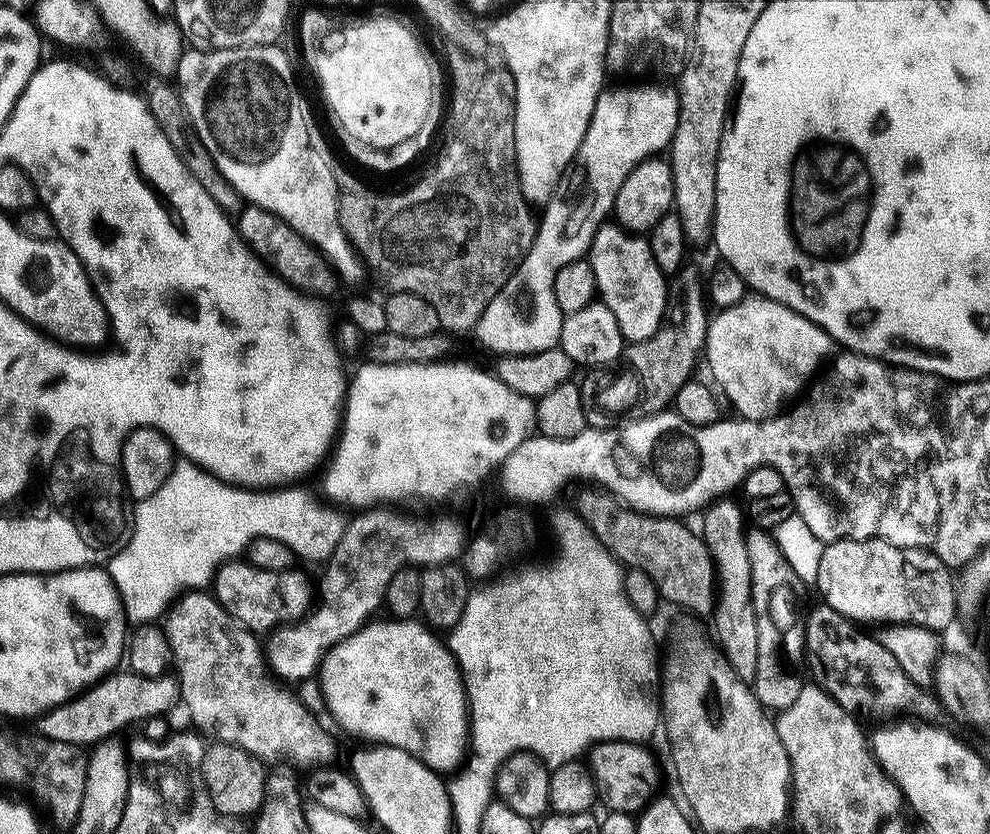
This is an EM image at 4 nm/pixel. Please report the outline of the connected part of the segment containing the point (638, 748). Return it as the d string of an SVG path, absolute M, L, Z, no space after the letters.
M602 740L592 745L586 763L596 779L599 799L602 804L604 800L605 809L614 812L639 813L648 807L652 791L660 784L660 768L651 750L635 740Z

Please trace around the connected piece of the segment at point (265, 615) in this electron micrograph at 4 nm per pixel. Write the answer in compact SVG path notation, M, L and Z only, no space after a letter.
M240 562L220 565L214 577L214 595L218 603L249 632L268 634L281 626L292 626L309 615L313 607L312 584L302 573L297 570L275 572L255 568L247 562L236 563Z

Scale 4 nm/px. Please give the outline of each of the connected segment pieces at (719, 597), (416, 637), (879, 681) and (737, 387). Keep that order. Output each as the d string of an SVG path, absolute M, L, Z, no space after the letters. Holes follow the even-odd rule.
M721 498L703 509L704 532L702 539L712 556L712 566L716 573L714 607L710 617L710 628L721 652L730 666L745 682L752 682L758 670L761 621L756 619L752 601L750 561L746 554L746 520L742 508L732 498ZM745 524L745 526L744 526ZM716 631L716 632L715 632Z
M412 618L387 619L365 623L364 627L338 641L324 653L318 667L318 687L323 707L326 712L328 708L329 714L346 731L368 740L364 742L411 752L437 774L455 773L465 759L464 748L466 752L470 744L468 697L460 667L447 643L439 640L436 637L439 635L423 623L415 624Z
M820 602L817 605L808 616L804 640L808 643L809 654L820 659L820 668L824 671L824 691L835 698L838 706L842 706L847 712L859 713L861 717L873 716L876 720L892 711L901 712L904 715L901 717L904 718L935 721L932 719L942 712L940 701L931 691L914 683L901 670L894 654L890 654L890 650L886 650L886 646L882 646L875 635L856 636L852 629L855 628L853 621L845 620L826 603Z
M745 295L744 299L739 300L734 306L721 308L715 314L717 316L713 315L708 322L706 341L708 368L712 371L712 376L716 379L717 384L715 387L719 389L722 396L722 391L724 391L723 399L725 401L728 399L740 411L737 413L743 419L771 420L789 403L787 400L791 396L799 397L805 391L806 385L817 375L816 367L824 359L827 361L833 355L834 341L827 330L810 322L810 318L798 314L788 305L779 304L765 296Z

